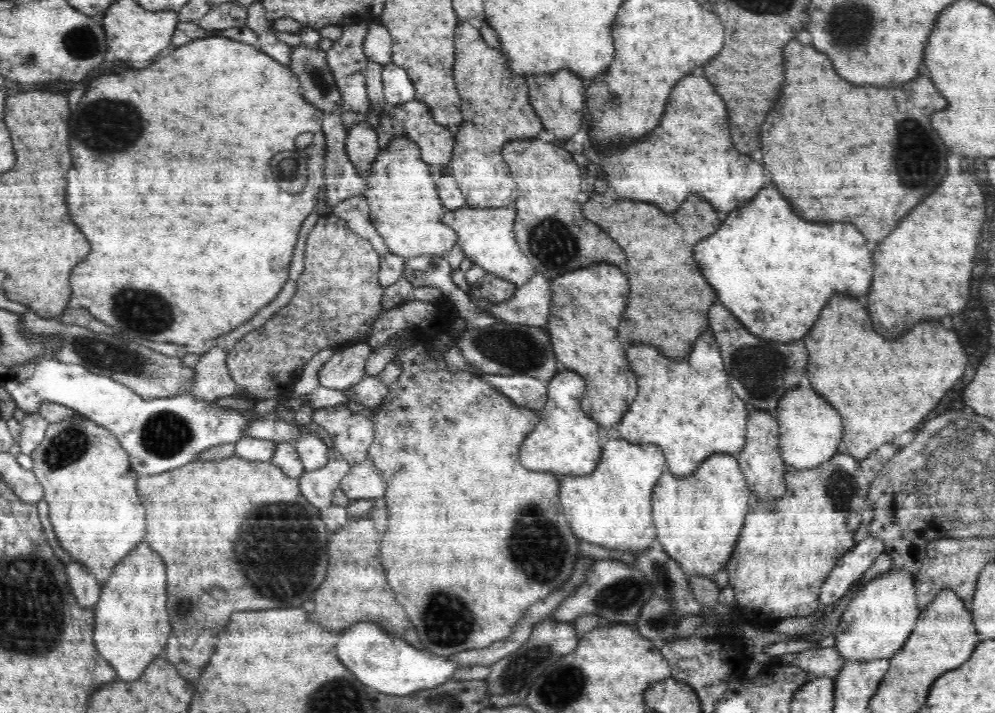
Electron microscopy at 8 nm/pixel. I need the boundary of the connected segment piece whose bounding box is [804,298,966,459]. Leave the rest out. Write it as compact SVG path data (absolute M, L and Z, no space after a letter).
M852 298L824 308L820 326L810 330L804 336L804 342L810 352L806 383L825 398L830 398L834 406L838 406L838 412L844 420L844 436L840 440L839 451L853 455L856 459L866 458L882 444L892 444L896 436L916 428L966 372L966 354L964 348L960 348L954 330L942 328L940 322L922 322L900 340L884 340L874 332L868 312Z

